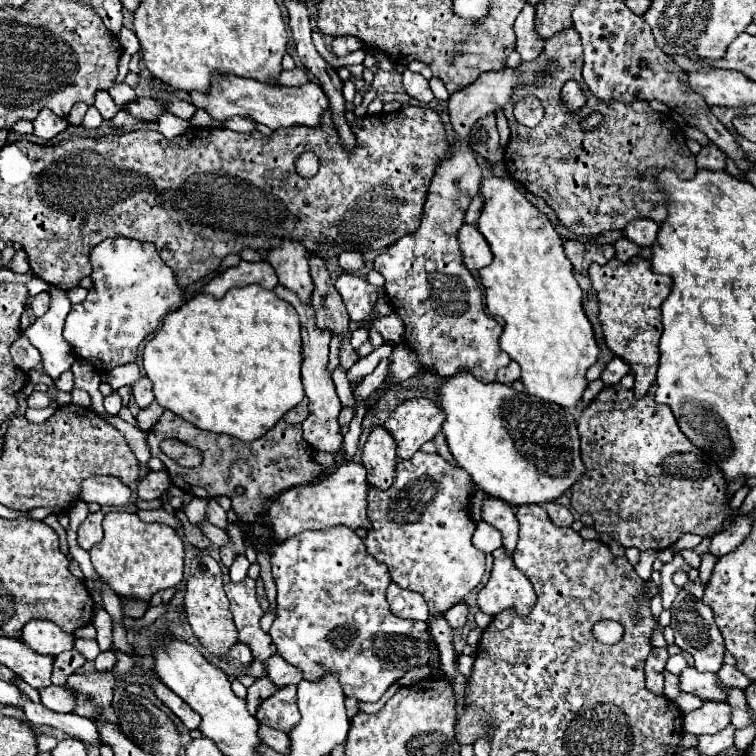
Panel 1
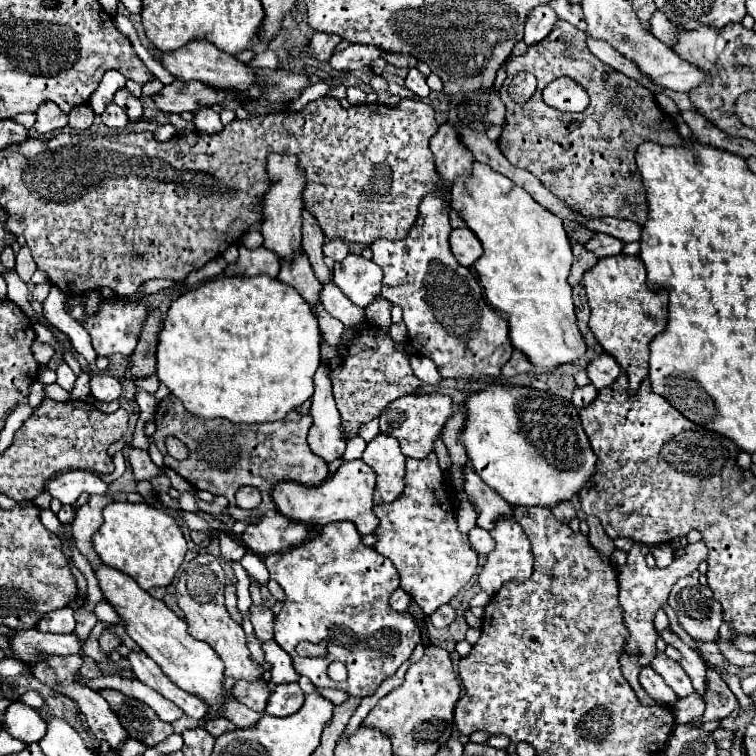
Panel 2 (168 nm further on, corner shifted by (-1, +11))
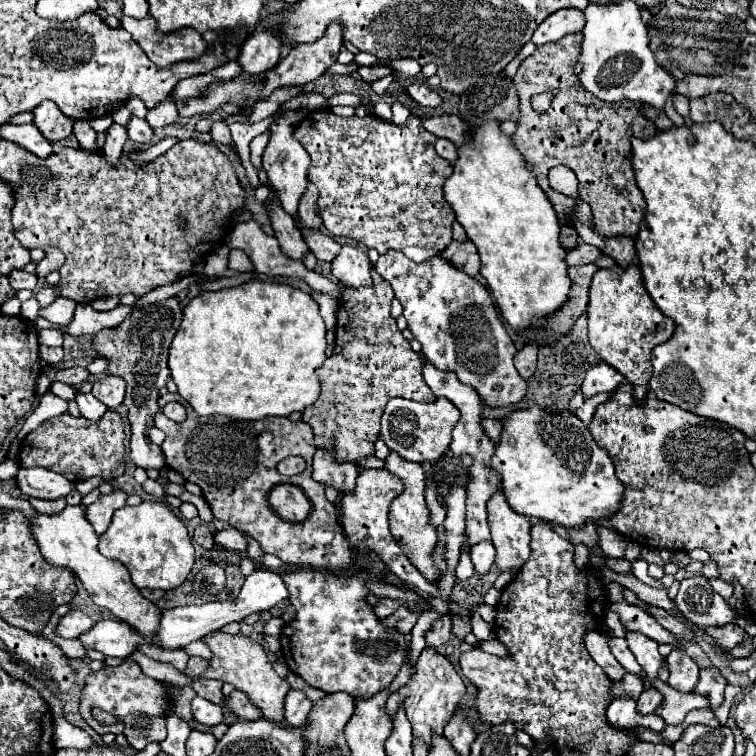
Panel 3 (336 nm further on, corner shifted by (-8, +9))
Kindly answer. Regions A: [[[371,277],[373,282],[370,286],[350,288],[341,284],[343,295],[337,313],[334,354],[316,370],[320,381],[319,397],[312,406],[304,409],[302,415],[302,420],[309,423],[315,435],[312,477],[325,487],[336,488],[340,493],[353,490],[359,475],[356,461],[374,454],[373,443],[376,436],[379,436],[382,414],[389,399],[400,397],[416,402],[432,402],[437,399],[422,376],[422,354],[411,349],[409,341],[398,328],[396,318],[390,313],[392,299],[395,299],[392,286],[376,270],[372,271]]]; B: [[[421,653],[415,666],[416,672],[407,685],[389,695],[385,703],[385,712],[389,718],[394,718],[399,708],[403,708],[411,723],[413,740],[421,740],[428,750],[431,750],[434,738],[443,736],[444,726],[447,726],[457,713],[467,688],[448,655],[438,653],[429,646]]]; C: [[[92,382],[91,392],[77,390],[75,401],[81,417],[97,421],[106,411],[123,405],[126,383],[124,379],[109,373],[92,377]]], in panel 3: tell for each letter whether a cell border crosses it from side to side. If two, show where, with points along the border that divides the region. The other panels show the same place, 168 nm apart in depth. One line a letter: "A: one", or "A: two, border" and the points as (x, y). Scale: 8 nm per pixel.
A: two, border (316, 448), (319, 446), (332, 446), (340, 459), (349, 459), (354, 464)
B: one
C: two, border (91, 391), (100, 400), (109, 409)

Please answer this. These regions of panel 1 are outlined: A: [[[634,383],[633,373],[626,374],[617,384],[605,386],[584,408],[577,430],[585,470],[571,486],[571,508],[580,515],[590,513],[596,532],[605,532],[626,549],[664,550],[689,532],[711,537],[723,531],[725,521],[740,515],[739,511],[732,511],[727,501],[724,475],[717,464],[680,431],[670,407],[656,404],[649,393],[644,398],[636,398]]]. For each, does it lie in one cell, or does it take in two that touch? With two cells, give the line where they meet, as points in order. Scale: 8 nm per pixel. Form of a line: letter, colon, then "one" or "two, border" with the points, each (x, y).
A: one

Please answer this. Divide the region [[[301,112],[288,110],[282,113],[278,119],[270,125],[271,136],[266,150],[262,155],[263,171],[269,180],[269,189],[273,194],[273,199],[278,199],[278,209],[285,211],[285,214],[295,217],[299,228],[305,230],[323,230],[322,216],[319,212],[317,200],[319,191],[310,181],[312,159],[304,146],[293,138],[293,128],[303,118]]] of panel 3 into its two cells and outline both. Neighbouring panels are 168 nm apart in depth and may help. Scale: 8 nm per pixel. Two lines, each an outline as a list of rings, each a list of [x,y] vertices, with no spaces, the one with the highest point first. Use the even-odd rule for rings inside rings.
[[[288,110],[282,113],[278,119],[270,125],[269,130],[271,136],[266,150],[262,155],[263,171],[269,180],[269,189],[273,194],[273,199],[278,199],[278,209],[285,211],[285,214],[297,218],[300,201],[302,200],[307,186],[310,182],[310,172],[312,167],[312,159],[304,146],[298,140],[293,138],[293,128],[303,118],[301,112],[296,110]]]
[[[310,181],[299,205],[299,211],[296,218],[299,228],[313,231],[324,229],[322,216],[320,215],[317,204],[318,197],[319,191]]]

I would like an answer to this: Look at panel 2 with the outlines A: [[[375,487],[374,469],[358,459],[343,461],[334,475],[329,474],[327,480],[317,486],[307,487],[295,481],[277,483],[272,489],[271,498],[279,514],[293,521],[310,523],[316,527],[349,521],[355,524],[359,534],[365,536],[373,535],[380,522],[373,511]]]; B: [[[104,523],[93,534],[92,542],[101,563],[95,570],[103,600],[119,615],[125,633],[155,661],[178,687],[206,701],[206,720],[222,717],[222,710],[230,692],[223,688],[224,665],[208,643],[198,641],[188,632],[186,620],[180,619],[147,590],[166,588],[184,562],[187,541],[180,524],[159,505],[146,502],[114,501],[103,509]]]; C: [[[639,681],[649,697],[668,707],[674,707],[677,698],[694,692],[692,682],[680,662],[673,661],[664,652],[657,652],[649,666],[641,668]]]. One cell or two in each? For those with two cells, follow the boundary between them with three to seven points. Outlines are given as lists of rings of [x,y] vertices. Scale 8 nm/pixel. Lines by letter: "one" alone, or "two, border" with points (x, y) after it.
A: one
B: two, border (103, 563), (128, 574), (146, 590)
C: two, border (650, 665), (664, 681), (677, 697)

